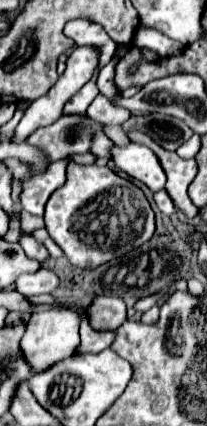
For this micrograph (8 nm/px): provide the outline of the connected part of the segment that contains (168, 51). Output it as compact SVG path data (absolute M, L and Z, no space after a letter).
M139 27L139 31L133 37L133 45L135 47L145 47L151 49L155 53L159 53L159 57L173 57L173 55L181 55L181 51L185 49L185 45L165 37L159 31L153 31L149 27Z

